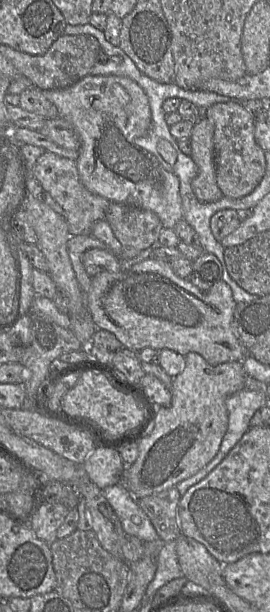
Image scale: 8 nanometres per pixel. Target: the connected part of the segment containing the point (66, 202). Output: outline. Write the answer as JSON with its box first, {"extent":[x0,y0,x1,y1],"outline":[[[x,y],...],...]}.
{"extent":[29,151,111,237],"outline":[[[45,151],[29,171],[63,209],[63,216],[67,221],[71,237],[90,234],[94,223],[105,219],[106,210],[111,202],[85,188],[79,178],[76,160]]]}

